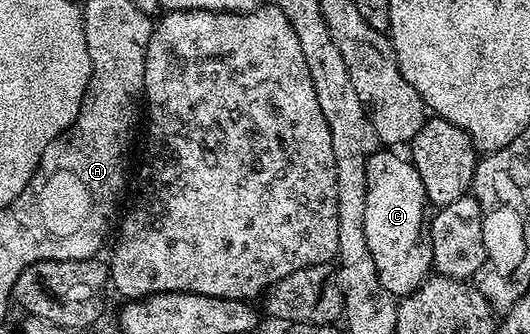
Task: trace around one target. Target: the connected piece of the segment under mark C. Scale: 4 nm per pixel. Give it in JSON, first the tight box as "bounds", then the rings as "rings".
{"bounds":[362,150,433,298],"rings":[[[396,150],[380,151],[384,152],[373,151],[366,162],[366,186],[362,190],[362,199],[366,202],[366,243],[377,267],[378,282],[392,297],[403,298],[419,288],[433,271],[432,241],[426,238],[430,227],[430,205],[426,186],[422,186],[422,178],[418,178],[418,170],[411,159],[407,155],[399,156]]]}

